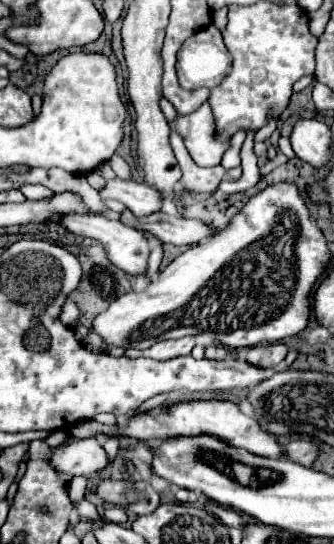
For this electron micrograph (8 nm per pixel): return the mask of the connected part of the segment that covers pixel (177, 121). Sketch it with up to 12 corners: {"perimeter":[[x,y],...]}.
{"perimeter":[[167,99],[165,117],[183,137],[193,161],[219,165],[230,147],[215,135],[209,103],[177,115]]}

